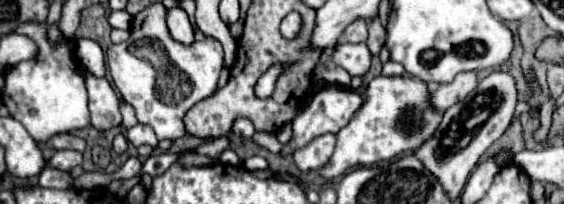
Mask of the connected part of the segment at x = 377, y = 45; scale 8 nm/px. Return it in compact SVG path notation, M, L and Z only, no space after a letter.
M372 18L368 20L368 40L366 40L366 46L370 48L372 56L378 56L378 52L382 50L386 42L386 32L384 32L384 26L380 24L378 18Z

